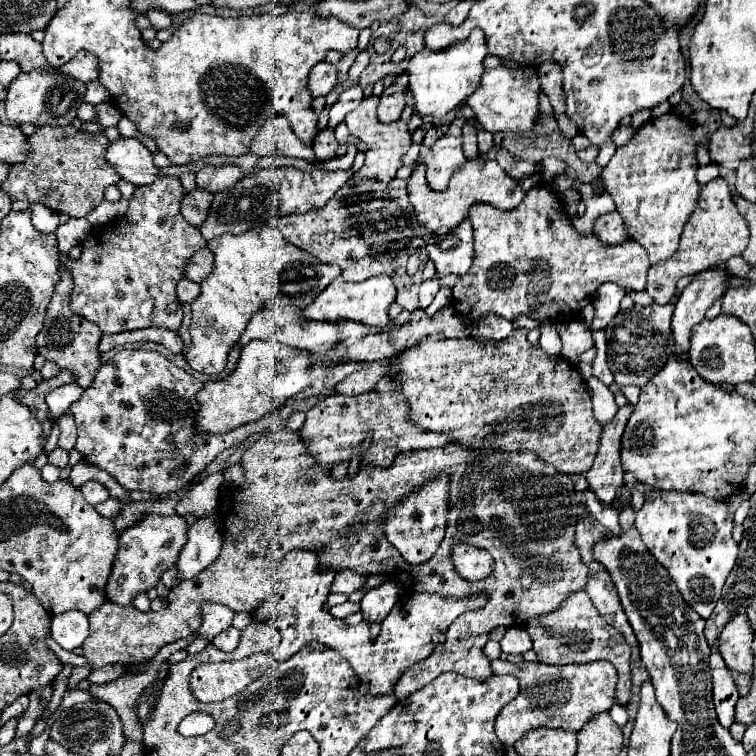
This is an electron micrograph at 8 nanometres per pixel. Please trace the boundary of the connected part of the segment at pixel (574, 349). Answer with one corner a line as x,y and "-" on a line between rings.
577,320
559,322
557,324
557,330
559,330
559,336
563,340
563,356
569,362
575,362
579,358
579,354
583,354
585,350
589,350
589,348
595,346
593,336
591,336
591,330
585,328

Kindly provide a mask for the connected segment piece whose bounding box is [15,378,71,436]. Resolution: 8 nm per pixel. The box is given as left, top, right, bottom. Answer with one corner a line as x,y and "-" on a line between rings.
43,380
35,390
17,390
15,394
17,396
21,396
21,402
23,404
27,404
29,406
29,410
41,420
41,424
43,424
43,428
45,428
45,436
49,436
49,432
51,432
51,422
49,422
49,410
47,410
47,404
45,404
45,396
51,392
51,390
55,390
55,388
59,388
59,386
63,386
63,384
69,384
71,380

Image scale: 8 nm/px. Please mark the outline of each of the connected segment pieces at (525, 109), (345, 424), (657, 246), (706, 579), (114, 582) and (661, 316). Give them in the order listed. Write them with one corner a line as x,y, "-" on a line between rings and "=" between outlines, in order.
499,66
493,70
485,70
481,88
477,88
475,96
469,96
467,106
473,108
481,126
495,134
495,132
529,132
537,124
539,118
539,94
541,84
537,76
537,68
533,66
517,66
507,68
=
365,392
357,396
333,394
321,400
307,412
307,420
301,426
301,438
305,440
309,454
325,468
331,470
339,460
351,458
351,454
359,448
365,438
371,438
371,448
365,454
365,464
391,466
393,458
403,450
421,450
421,448
437,448
447,446
451,442
449,436
427,432
415,426
409,420
409,404
401,392
=
671,110
639,128
625,146
617,148
613,160
601,172
605,190
613,196
617,212
623,216
629,240
647,250
651,266
667,260
679,248
683,226
697,208
699,184
695,174
699,166
695,148
693,124
=
667,492
661,498
647,500
635,520
649,552
667,568
685,602
703,618
711,616
737,560
739,544
733,540
733,526
727,504
693,492
=
145,516
139,524
125,530
119,538
119,552
115,556
115,564
111,570
111,578
107,582
107,600
119,606
133,606
133,596
147,592
153,588
161,574
177,564
179,552
187,542
189,526
181,516
=
635,304
631,310
619,312
611,326
605,330
607,336
607,364
615,374
617,386
643,386
647,384
675,354
675,340
671,332
671,316
673,304
653,304
653,306
639,306

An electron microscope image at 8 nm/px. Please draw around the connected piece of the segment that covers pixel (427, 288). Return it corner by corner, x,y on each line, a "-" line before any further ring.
433,278
433,280
425,280
425,282
421,284
421,288
419,288
421,308
427,308
427,306
433,302
437,290
439,290
439,282
437,282
437,278

